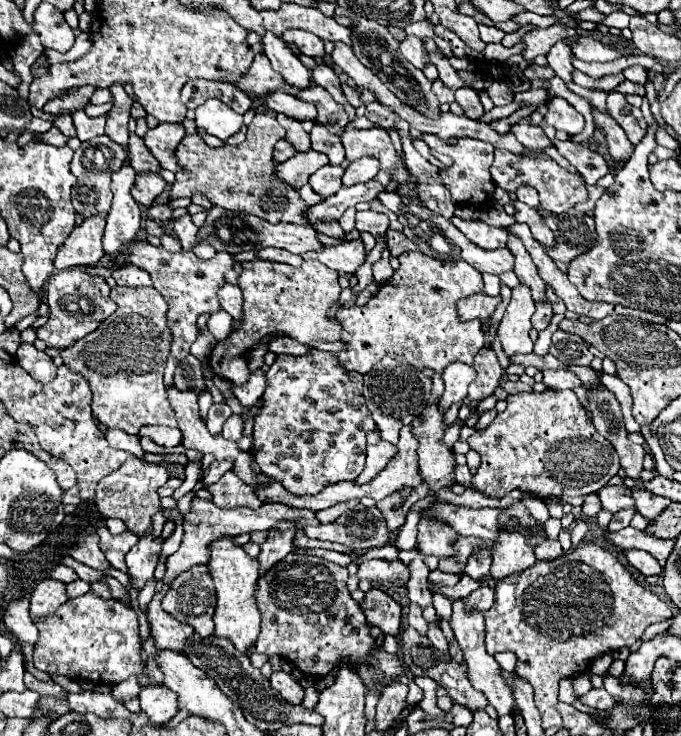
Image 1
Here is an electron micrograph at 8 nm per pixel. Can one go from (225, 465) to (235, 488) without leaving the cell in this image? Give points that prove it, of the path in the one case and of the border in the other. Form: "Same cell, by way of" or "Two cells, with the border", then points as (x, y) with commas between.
Two cells, with the border (207, 489), (209, 486), (216, 484), (217, 480), (219, 480), (219, 478), (221, 478), (221, 476), (223, 476), (225, 472), (232, 471)

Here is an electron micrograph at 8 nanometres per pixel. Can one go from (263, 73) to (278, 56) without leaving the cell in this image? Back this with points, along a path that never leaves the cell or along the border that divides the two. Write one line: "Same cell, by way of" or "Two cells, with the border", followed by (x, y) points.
Two cells, with the border (262, 53), (265, 54), (265, 56), (269, 59), (270, 65), (273, 67), (273, 70), (276, 70), (279, 74), (281, 74), (285, 86)

